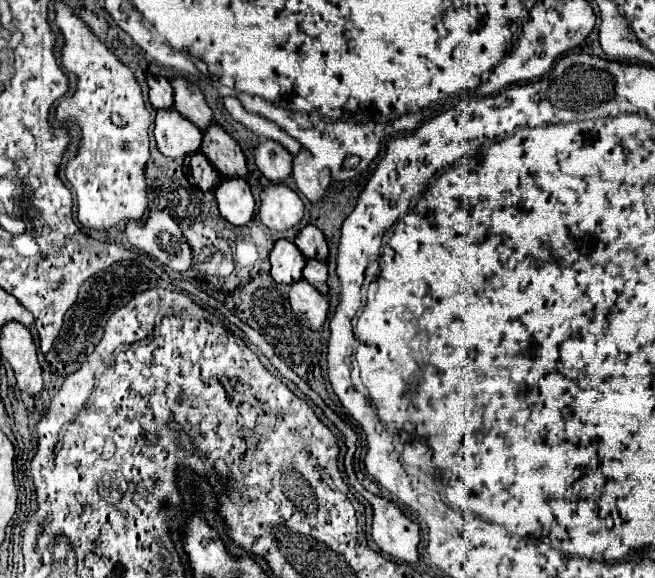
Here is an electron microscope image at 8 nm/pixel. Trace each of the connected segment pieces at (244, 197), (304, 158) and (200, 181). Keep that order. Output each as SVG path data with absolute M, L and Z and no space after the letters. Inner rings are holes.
M221 179L213 189L221 215L233 225L247 225L253 217L255 201L245 179Z
M301 149L299 155L293 157L293 177L299 187L299 191L309 199L309 201L321 201L327 187L329 187L329 171L327 169L317 169L313 163L313 157L307 149Z
M197 151L195 155L187 155L187 159L183 161L183 173L201 191L213 189L221 179L219 171L215 171L211 161L205 159L205 155L201 151Z

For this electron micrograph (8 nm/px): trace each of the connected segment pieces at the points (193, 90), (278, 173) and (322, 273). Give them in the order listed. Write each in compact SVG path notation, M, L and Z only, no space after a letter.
M185 77L171 79L171 87L175 93L173 107L189 121L193 121L201 131L207 131L207 127L213 123L213 111L205 103L201 89L189 83Z
M261 141L255 149L255 165L257 169L271 179L273 183L285 181L287 175L291 175L291 153L287 153L287 149L283 149L279 143L275 141Z
M307 259L307 265L303 269L303 279L307 279L317 291L323 295L329 291L327 287L327 263L317 259Z

